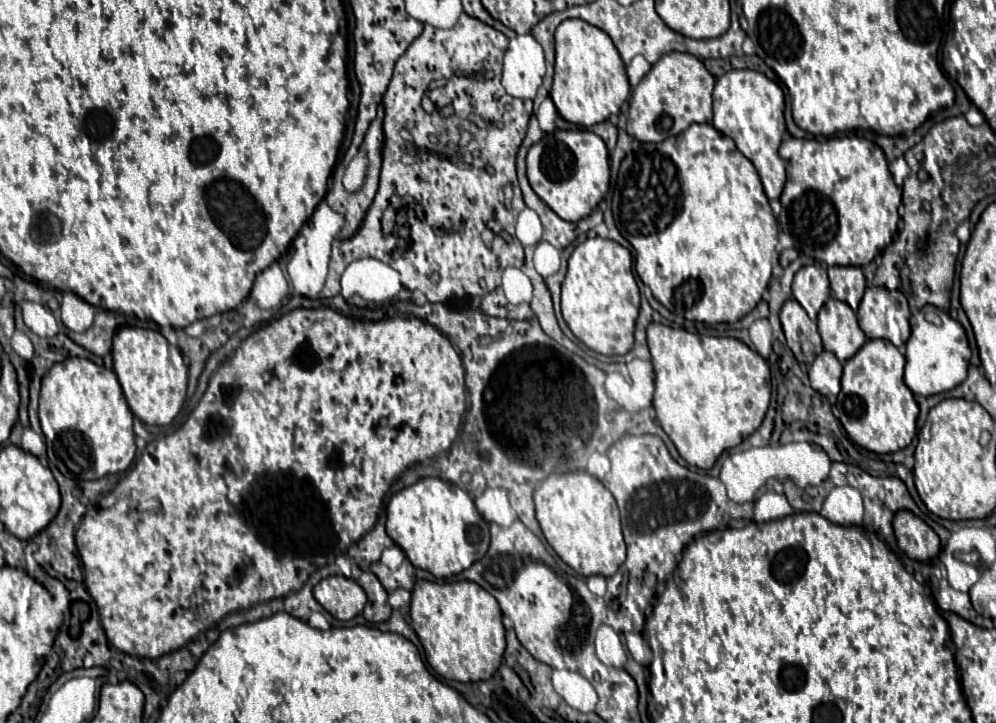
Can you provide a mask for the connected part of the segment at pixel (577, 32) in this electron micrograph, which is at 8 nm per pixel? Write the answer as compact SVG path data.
M571 18L555 30L555 76L551 100L559 114L575 126L593 126L605 122L611 114L619 114L623 102L629 96L629 80L623 60L613 40L599 28L585 20Z

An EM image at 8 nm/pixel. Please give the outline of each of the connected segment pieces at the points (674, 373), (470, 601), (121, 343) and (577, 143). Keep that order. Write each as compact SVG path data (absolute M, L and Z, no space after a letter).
M663 324L647 326L647 344L655 368L657 422L687 464L711 470L723 450L739 446L761 426L771 400L767 362L735 338L697 336Z
M419 580L411 592L411 626L423 644L429 666L447 680L457 680L457 682L489 680L501 664L505 652L505 628L501 624L501 610L497 600L475 582L461 580L461 582L439 584L429 580Z
M121 328L117 330L115 338L113 338L113 368L115 374L119 378L119 384L123 388L123 396L131 408L131 412L145 424L169 424L181 410L183 402L185 402L185 394L187 394L187 366L183 362L183 366L175 364L171 358L175 354L175 348L171 348L171 344L165 340L165 336L161 332L155 330L145 330L145 328Z
M555 130L551 134L545 134L537 144L529 148L527 154L527 178L533 188L533 192L563 220L577 222L581 218L587 218L591 210L599 204L599 200L605 196L609 188L609 152L605 142L589 132L589 130Z

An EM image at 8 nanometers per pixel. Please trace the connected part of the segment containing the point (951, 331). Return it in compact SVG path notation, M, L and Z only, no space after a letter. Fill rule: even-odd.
M925 306L911 316L911 338L907 340L905 358L907 358L905 384L909 386L909 390L913 394L933 396L959 386L967 378L967 364L971 358L971 350L969 350L965 330L957 320L953 320L947 312L939 308ZM929 312L937 314L943 320L943 324L935 326L933 322L929 322L927 320Z

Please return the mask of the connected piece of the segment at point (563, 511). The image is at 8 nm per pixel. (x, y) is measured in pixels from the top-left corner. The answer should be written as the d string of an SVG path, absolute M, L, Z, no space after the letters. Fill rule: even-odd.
M585 470L551 474L535 490L535 510L541 530L557 556L581 576L613 576L625 560L621 520L611 492Z

